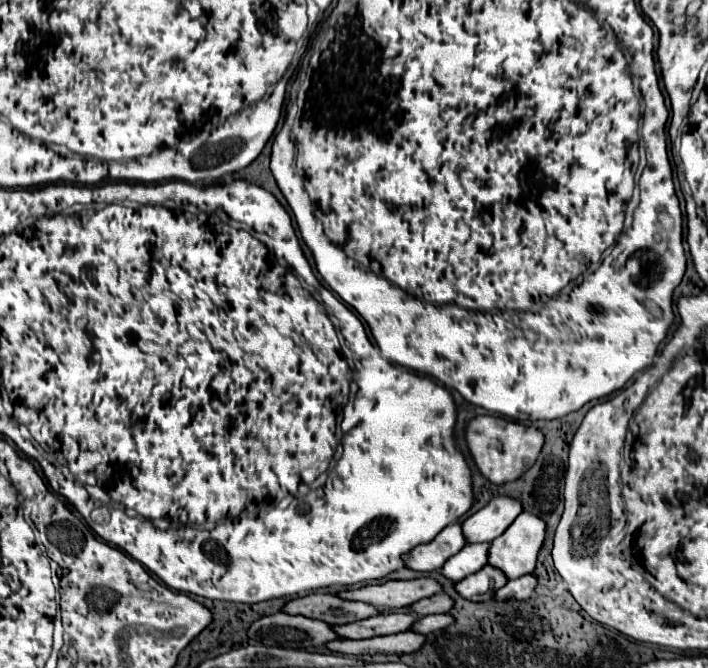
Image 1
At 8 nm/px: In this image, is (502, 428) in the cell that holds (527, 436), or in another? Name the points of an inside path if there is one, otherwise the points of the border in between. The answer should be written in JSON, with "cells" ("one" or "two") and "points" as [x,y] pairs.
{"cells":"one","points":[[510,441]]}

